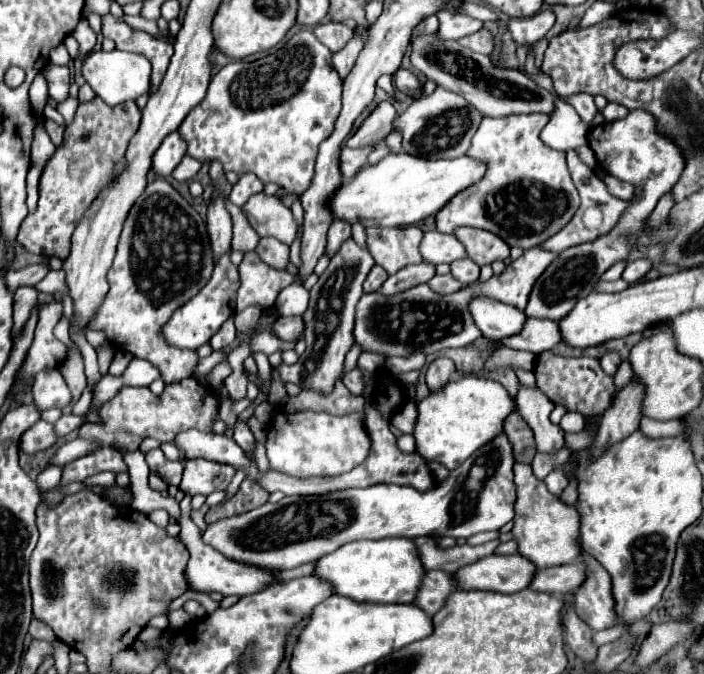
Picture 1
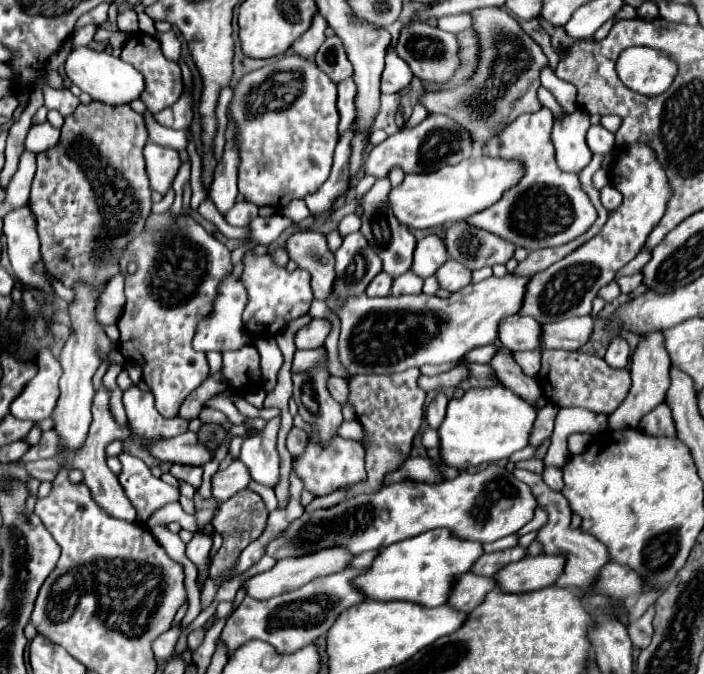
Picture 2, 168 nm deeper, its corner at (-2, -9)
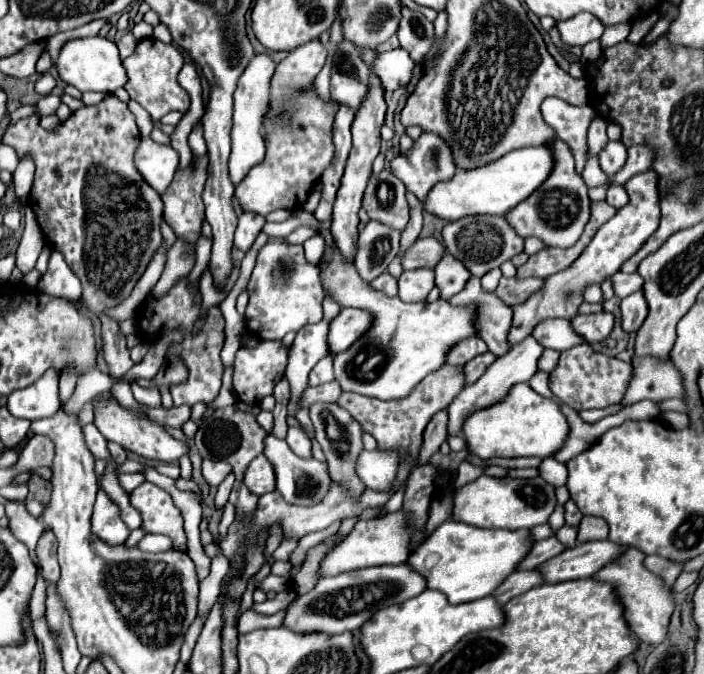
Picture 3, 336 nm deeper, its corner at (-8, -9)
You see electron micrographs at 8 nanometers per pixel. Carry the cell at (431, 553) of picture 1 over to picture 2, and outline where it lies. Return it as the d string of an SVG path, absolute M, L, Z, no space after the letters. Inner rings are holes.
M513 547L497 553L487 553L477 561L477 567L473 567L473 573L477 575L497 575L505 565L521 561L527 557L527 547Z

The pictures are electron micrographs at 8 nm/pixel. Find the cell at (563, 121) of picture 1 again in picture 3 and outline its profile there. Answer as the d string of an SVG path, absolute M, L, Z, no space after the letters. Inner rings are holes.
M587 151L587 161L585 161L585 167L583 167L583 173L581 173L583 181L587 187L595 187L595 185L603 185L607 181L607 175L603 175L601 167L599 167L599 159L597 155L589 153Z

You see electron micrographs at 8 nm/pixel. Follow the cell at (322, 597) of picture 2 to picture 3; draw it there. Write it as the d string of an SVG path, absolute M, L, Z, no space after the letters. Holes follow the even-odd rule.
M379 565L357 571L347 571L335 577L323 577L317 585L289 603L283 619L283 627L297 633L327 633L337 635L343 631L357 631L377 609L403 603L425 589L423 577L411 571L407 565Z

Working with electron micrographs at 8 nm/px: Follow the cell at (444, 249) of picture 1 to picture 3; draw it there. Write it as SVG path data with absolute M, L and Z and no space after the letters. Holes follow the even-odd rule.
M425 237L417 239L403 255L403 269L435 269L435 263L439 263L439 257L445 255L445 247L439 239L435 237Z

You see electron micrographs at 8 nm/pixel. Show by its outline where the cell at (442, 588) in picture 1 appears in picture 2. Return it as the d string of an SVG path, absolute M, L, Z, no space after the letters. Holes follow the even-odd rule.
M475 573L461 575L461 579L457 579L457 583L455 583L453 591L451 591L449 605L459 609L459 611L471 613L477 605L483 603L485 595L497 587L497 581L495 583L489 583L489 581L495 581L495 579L475 575Z

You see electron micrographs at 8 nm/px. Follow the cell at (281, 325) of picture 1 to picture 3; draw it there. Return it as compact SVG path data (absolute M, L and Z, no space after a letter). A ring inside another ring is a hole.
M341 309L341 313L331 321L331 331L327 335L327 345L331 353L345 351L355 343L371 325L371 315L359 309Z

